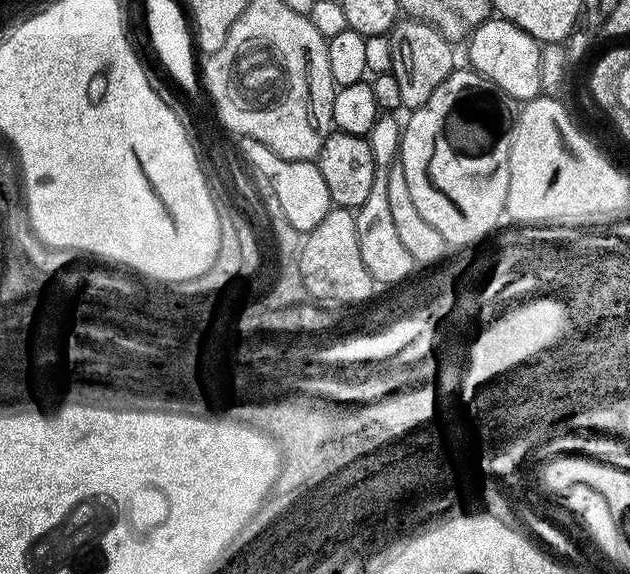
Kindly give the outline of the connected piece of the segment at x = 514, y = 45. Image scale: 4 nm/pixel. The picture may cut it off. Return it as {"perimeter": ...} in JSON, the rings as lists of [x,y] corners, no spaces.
{"perimeter":[[[490,18],[483,21],[467,41],[472,71],[487,77],[496,86],[506,92],[514,102],[535,100],[542,95],[539,78],[541,44],[531,34],[509,20]]]}

